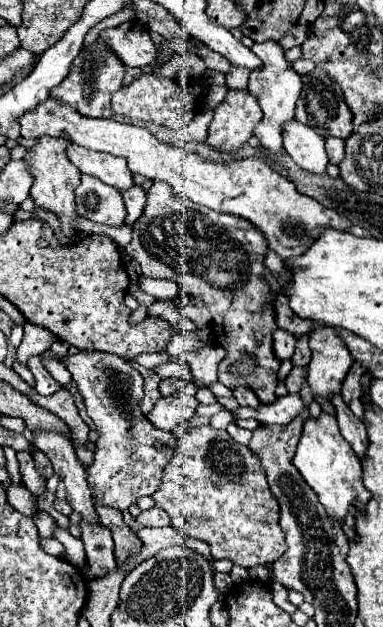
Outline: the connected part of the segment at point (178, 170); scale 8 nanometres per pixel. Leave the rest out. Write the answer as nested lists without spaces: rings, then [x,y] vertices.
[[[52,97],[38,105],[36,111],[22,115],[20,125],[22,137],[26,139],[38,139],[42,135],[68,137],[76,145],[124,157],[132,173],[140,173],[152,181],[166,181],[178,197],[220,213],[232,213],[248,219],[264,233],[270,249],[282,259],[302,255],[312,245],[314,237],[324,229],[348,231],[352,227],[352,221],[346,221],[346,217],[334,213],[334,209],[326,209],[318,201],[304,197],[290,179],[276,173],[256,157],[232,163],[212,163],[210,159],[202,159],[196,153],[160,143],[150,131],[142,127],[118,123],[114,119],[82,117],[76,109],[62,105]]]

